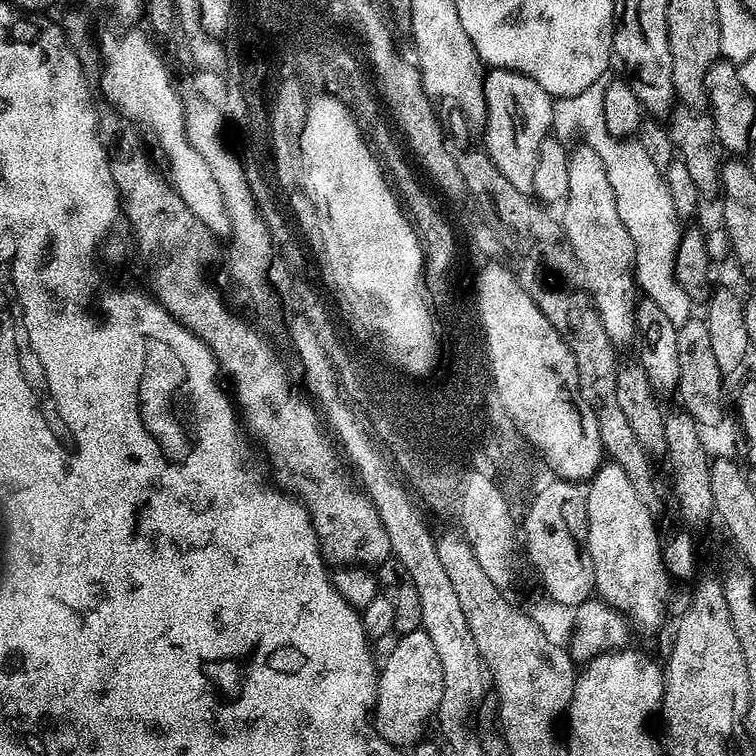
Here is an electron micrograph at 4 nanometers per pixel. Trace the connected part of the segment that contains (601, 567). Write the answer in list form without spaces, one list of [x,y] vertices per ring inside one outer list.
[[[613,462],[601,463],[599,470],[592,475],[592,479],[587,481],[584,501],[588,515],[588,553],[596,579],[595,595],[624,613],[637,629],[654,631],[663,622],[664,611],[668,608],[668,582],[670,582],[669,572],[664,567],[662,537],[656,533],[657,517],[646,510],[645,503],[633,491],[632,484],[626,478],[626,471]]]

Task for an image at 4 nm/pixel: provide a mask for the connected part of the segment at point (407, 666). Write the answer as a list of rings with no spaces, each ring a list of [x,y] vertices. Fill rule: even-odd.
[[[423,630],[405,632],[378,668],[374,723],[380,735],[397,746],[415,746],[425,739],[428,723],[440,709],[443,692],[442,665],[430,635]]]

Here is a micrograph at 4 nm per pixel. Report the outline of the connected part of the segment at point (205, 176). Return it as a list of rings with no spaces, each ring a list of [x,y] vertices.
[[[136,26],[125,28],[128,28],[125,32],[104,32],[98,36],[98,60],[102,68],[104,64],[100,80],[104,94],[122,115],[148,128],[149,134],[156,139],[161,154],[168,159],[166,179],[182,202],[186,202],[196,218],[208,227],[209,233],[218,238],[227,237],[232,227],[222,202],[222,190],[218,190],[218,182],[214,182],[206,158],[194,150],[186,134],[185,101],[180,101],[180,92],[172,85],[172,76],[163,58],[148,41],[149,33],[139,32]]]

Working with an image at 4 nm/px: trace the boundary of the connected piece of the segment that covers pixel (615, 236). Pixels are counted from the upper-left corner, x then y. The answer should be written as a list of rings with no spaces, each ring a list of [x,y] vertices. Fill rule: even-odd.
[[[581,143],[580,148],[573,147],[568,154],[570,162],[570,190],[567,200],[563,201],[564,216],[562,215],[562,227],[570,246],[576,255],[576,262],[581,269],[590,268],[592,270],[620,270],[618,274],[624,274],[622,270],[629,264],[636,268],[636,251],[634,242],[622,226],[622,218],[618,218],[618,206],[614,202],[614,190],[610,186],[610,178],[606,178],[606,166],[602,166],[602,158],[598,158],[596,151],[586,143]]]

